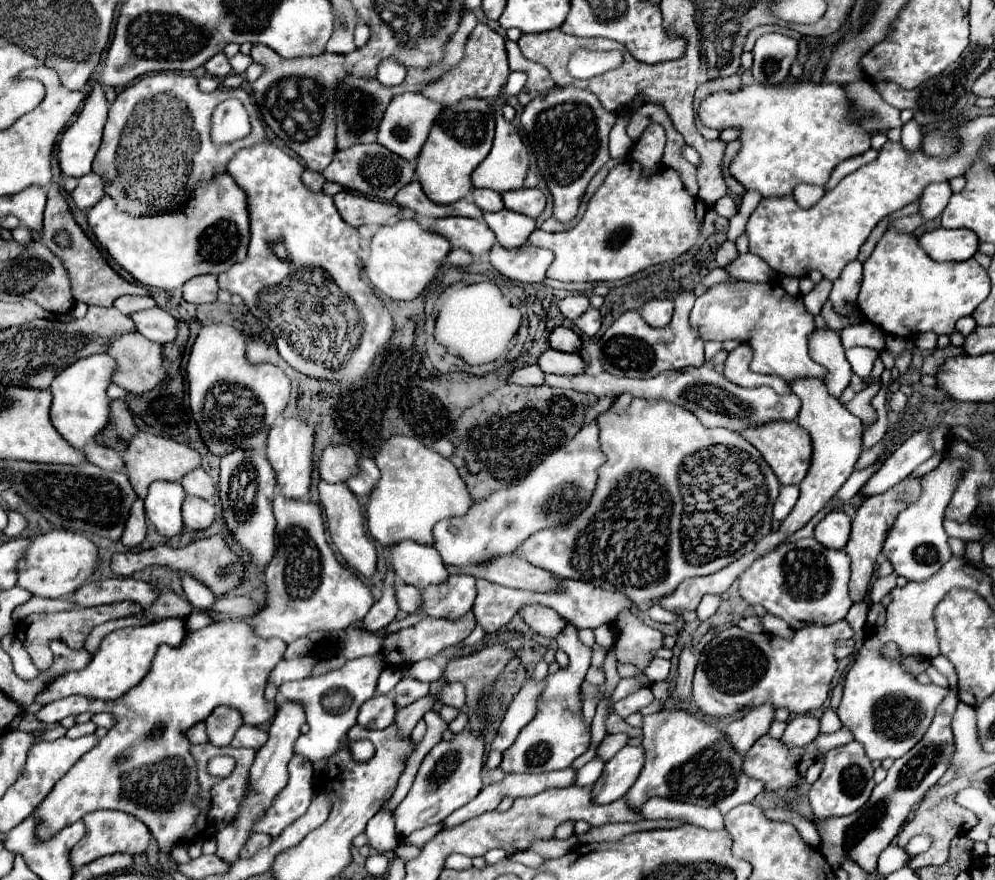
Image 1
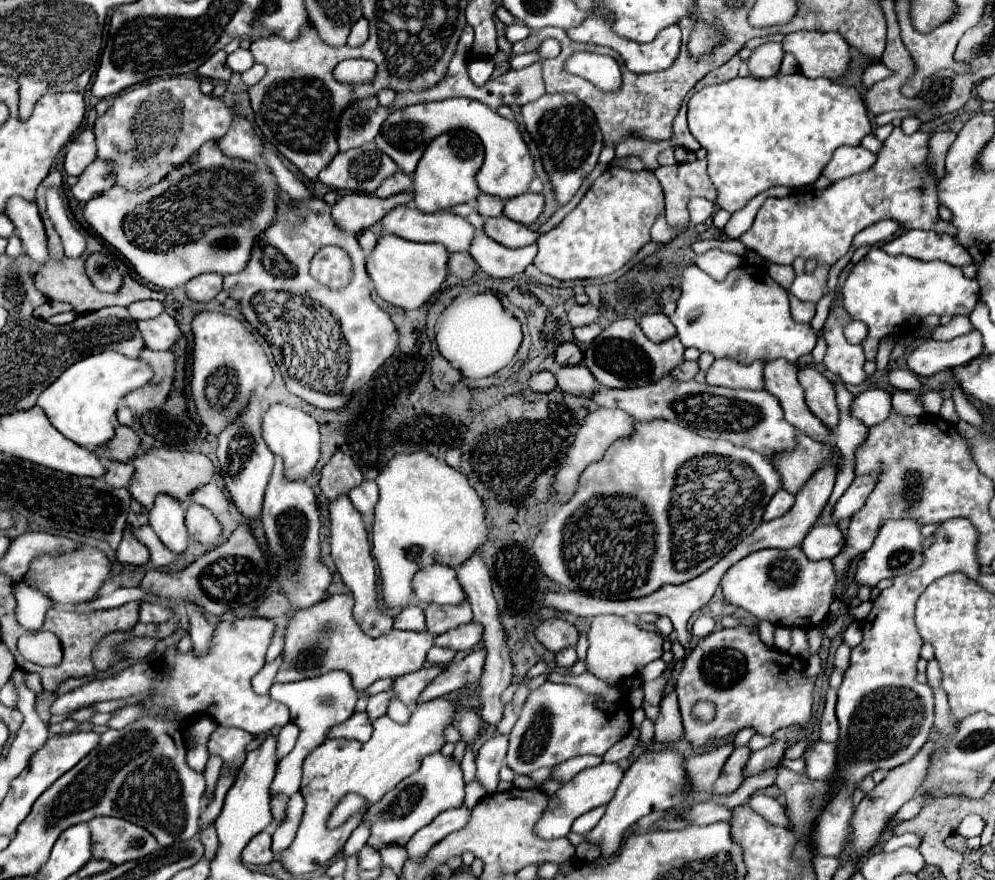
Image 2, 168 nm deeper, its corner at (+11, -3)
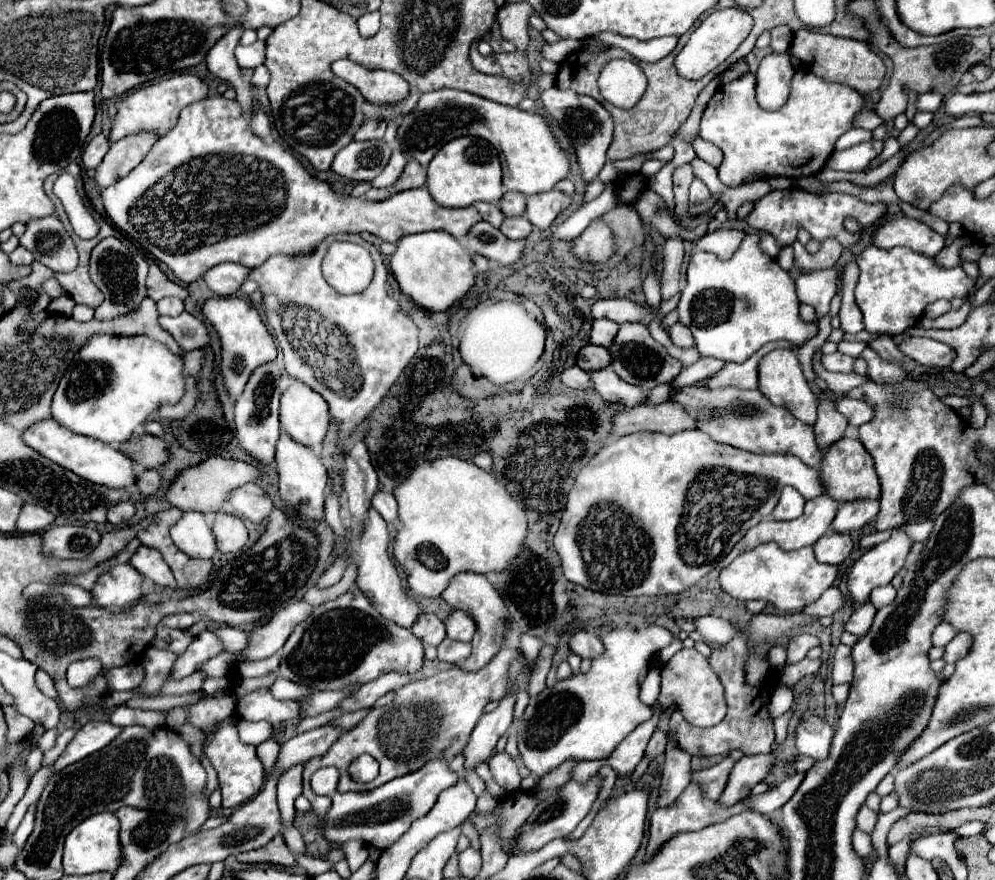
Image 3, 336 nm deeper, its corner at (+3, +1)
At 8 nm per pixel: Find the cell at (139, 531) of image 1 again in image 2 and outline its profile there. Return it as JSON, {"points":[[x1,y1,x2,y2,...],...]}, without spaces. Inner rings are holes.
{"points":[[131,532,123,534,123,540,117,548,117,560,121,564,131,564,131,566,145,566,149,562,149,550]]}

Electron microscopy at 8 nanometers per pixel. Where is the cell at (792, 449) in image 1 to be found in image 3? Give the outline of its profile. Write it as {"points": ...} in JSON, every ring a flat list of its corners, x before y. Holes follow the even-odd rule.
{"points":[[841,438,827,446,821,454,819,476,823,480,825,494,835,498,837,502,847,502,853,498,879,498,879,478,875,476,873,458,859,440]]}

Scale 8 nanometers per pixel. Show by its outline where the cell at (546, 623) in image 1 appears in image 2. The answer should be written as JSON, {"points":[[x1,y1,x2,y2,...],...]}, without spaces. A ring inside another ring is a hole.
{"points":[[549,618,541,622,535,628,535,636,551,652,559,652,563,648,577,646,577,640,579,640,577,628,561,618]]}

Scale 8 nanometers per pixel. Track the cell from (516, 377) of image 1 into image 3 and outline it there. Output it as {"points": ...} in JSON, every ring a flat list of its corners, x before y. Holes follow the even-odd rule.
{"points":[[571,366,567,370,561,372,561,382,569,388,579,388,579,390,585,390,585,388,591,388,591,380,587,376,585,370,577,368,577,366]]}

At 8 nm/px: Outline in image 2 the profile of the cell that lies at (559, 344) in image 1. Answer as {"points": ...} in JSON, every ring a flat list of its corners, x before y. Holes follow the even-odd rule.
{"points":[[567,342,567,344,561,344,557,348,557,356,555,356,555,362,559,366,575,366,583,360,583,352,579,350,577,344,573,342]]}

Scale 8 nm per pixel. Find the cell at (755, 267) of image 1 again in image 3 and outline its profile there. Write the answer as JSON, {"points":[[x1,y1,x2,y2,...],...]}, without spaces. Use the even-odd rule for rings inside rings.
{"points":[[715,230,715,232,705,234,697,242,697,250,711,252,719,260,729,260,737,252,737,248,741,246,745,236,747,234,743,230]]}

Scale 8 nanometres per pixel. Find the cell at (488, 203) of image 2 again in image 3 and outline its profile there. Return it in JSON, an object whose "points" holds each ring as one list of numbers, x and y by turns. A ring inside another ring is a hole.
{"points":[[505,192,499,206,505,216,521,216,525,210,525,196,519,192]]}

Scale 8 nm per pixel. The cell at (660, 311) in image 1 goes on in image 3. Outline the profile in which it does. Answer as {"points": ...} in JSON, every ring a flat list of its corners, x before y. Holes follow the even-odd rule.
{"points":[[675,322,667,332,669,332,669,338,671,338,671,342,673,342,675,346,681,346,681,348,689,348,689,346,693,346,691,330,689,330,685,324]]}

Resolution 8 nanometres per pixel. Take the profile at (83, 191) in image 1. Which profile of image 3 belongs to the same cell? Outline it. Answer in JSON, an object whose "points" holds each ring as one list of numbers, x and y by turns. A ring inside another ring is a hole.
{"points":[[135,134,111,144,107,156,95,170,95,184,99,188,107,188,109,184,127,176,143,160,143,156,151,150,155,142,157,136]]}

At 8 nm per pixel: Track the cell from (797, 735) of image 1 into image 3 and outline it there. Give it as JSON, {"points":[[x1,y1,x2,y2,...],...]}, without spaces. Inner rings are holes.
{"points":[[753,754,753,756,743,756,731,770,729,782,725,792,721,794,721,802,725,806,731,806,743,798,747,798,751,794,751,788,759,782,765,780,765,776,769,774,769,770,775,764,775,754]]}

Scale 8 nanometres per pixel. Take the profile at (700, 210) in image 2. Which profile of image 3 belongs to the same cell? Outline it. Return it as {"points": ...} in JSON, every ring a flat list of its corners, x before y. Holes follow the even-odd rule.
{"points":[[693,180,693,184,691,184,691,190,689,190,691,194,689,194,689,200,691,200,691,204,701,204,701,202,707,202,709,198,711,198,711,192,709,192,709,188,701,182,701,180]]}

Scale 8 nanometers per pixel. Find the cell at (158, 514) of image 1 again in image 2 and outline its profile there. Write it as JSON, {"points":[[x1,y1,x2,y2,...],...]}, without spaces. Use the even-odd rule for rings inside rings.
{"points":[[157,496,155,508,149,510,149,524,169,550,183,554,189,548,191,538,185,526,185,508,175,498]]}

